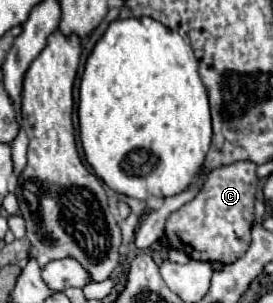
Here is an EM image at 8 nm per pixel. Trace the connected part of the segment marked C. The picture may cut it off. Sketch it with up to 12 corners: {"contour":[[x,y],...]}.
{"contour":[[257,164],[207,174],[165,222],[171,248],[231,264],[251,244]]}

